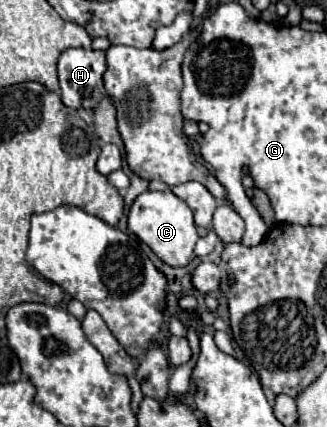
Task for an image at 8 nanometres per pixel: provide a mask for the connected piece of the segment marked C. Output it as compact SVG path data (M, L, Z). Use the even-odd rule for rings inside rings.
M148 190L140 194L140 198L136 198L136 202L130 208L128 230L134 232L144 244L148 244L152 252L168 266L174 266L174 268L186 266L194 258L194 246L196 246L198 234L196 234L196 224L192 220L192 210L170 190L166 192Z

